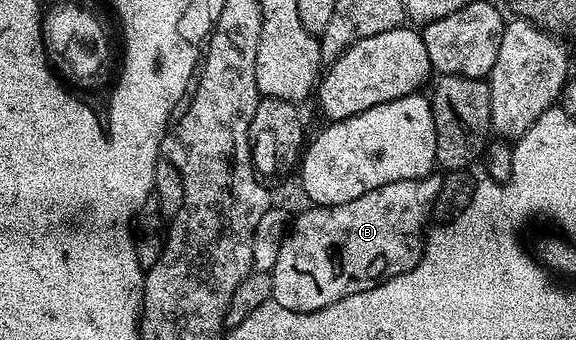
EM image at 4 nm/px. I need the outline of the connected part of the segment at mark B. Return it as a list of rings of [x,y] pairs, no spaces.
[[[432,173],[420,179],[393,181],[389,185],[381,185],[381,189],[365,193],[365,197],[357,197],[357,201],[345,201],[332,207],[311,205],[308,211],[296,214],[283,239],[281,253],[277,253],[277,265],[273,265],[269,272],[273,302],[294,311],[325,309],[353,293],[365,293],[365,289],[373,289],[378,283],[413,269],[423,255],[431,206],[443,187],[437,176]]]

